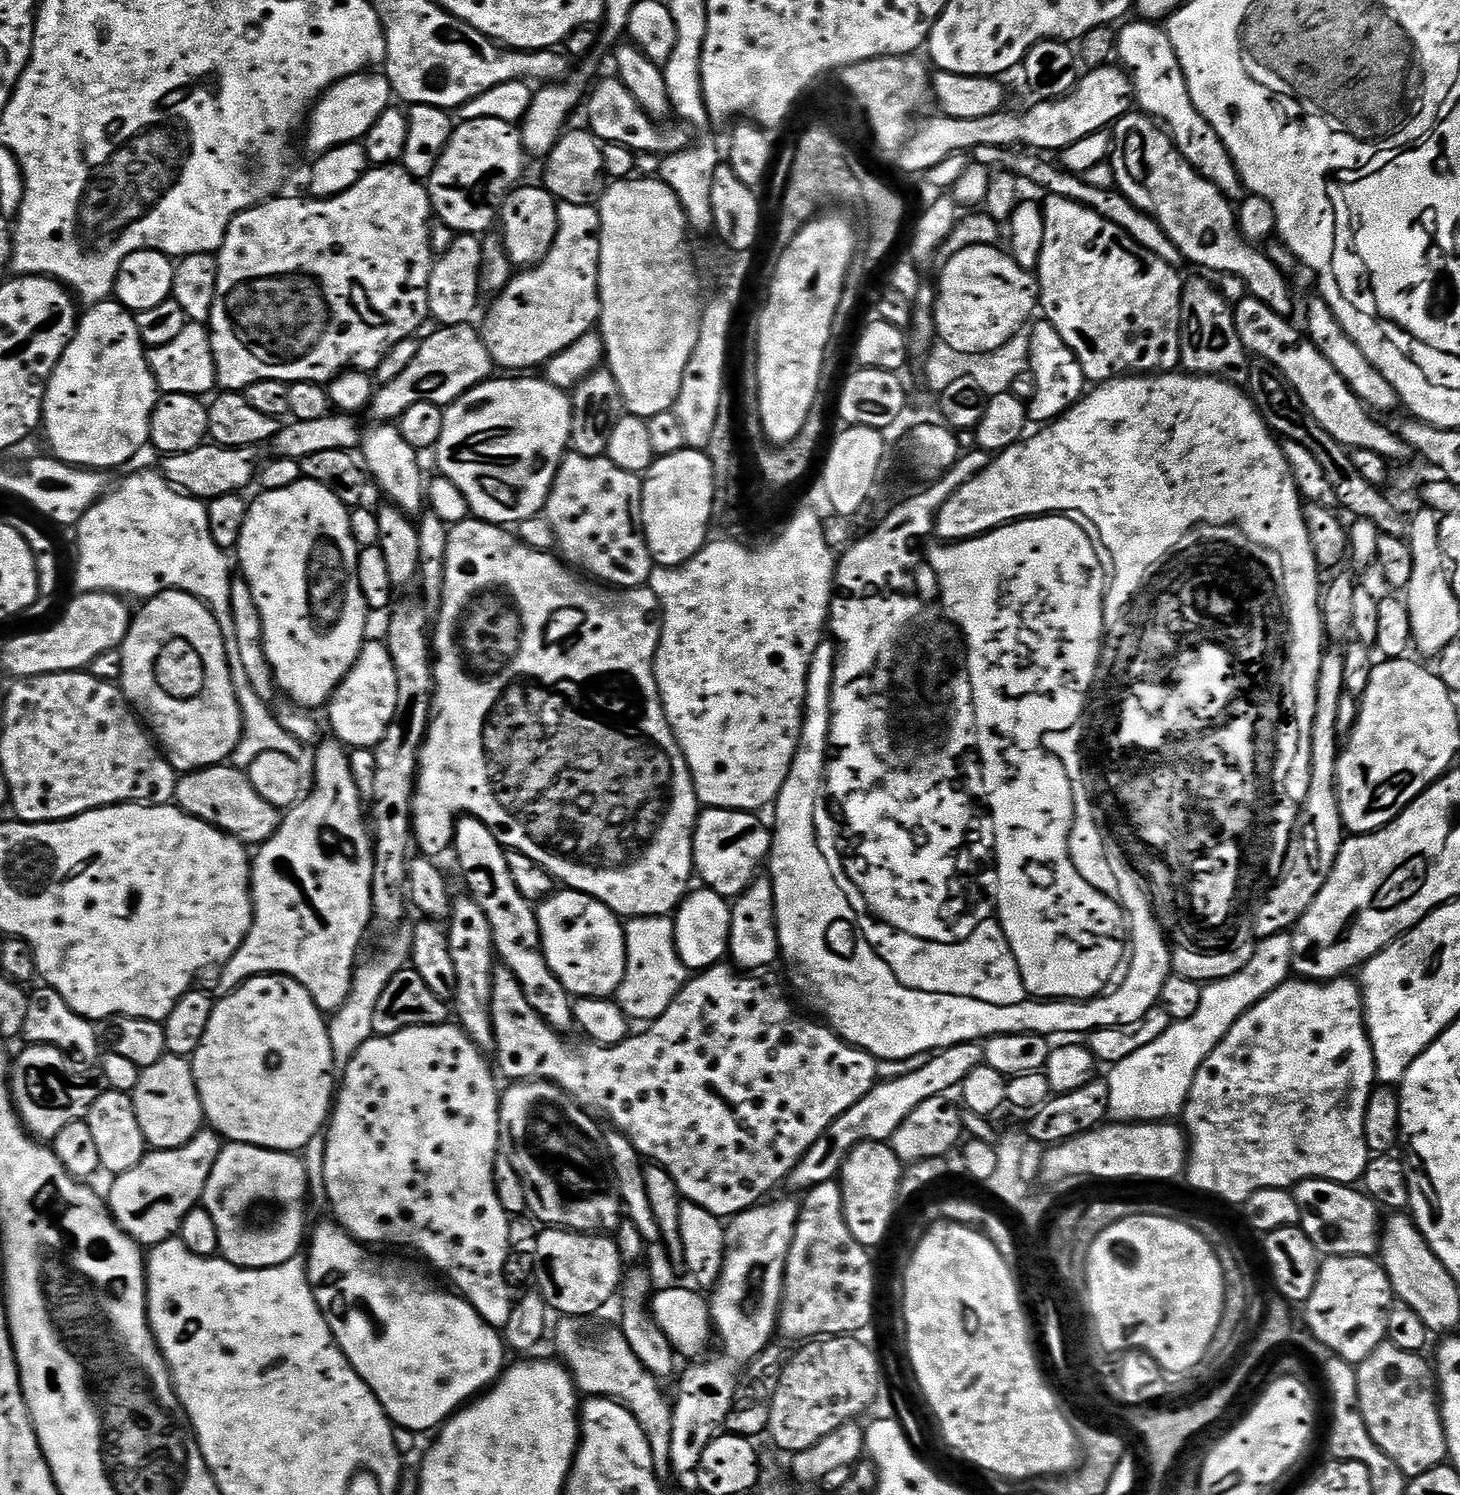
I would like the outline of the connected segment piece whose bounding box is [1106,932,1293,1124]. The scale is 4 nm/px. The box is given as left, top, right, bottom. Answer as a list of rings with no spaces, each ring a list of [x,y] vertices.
[[[1288,932],[1274,934],[1266,941],[1268,964],[1253,962],[1242,966],[1238,974],[1230,978],[1209,980],[1202,987],[1198,1010],[1190,1018],[1175,1021],[1164,1034],[1159,1035],[1150,1046],[1122,1058],[1122,1062],[1107,1069],[1106,1079],[1110,1090],[1108,1115],[1113,1121],[1122,1124],[1137,1122],[1172,1122],[1184,1111],[1184,1104],[1194,1082],[1194,1074],[1206,1062],[1206,1058],[1226,1038],[1230,1026],[1246,1014],[1266,994],[1278,990],[1293,975],[1292,938]]]

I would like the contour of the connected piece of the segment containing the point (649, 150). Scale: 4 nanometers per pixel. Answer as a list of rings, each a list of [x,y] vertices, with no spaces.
[[[619,78],[612,80],[604,80],[592,92],[592,97],[587,97],[586,108],[588,104],[588,123],[587,127],[591,133],[600,142],[610,144],[624,144],[631,152],[637,154],[671,154],[673,152],[681,152],[682,149],[689,147],[690,135],[689,129],[683,123],[672,122],[659,132],[657,121],[650,119],[642,110],[642,106],[638,106],[638,102],[634,102],[634,94],[630,94],[630,90],[626,90],[624,83]]]

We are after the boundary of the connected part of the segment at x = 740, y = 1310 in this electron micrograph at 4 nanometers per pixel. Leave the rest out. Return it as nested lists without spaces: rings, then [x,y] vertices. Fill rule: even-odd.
[[[776,1200],[773,1204],[761,1202],[754,1208],[739,1212],[727,1221],[724,1233],[724,1265],[716,1287],[710,1292],[712,1310],[712,1331],[715,1343],[720,1343],[720,1352],[713,1351],[703,1358],[687,1365],[684,1373],[679,1373],[680,1385],[676,1388],[676,1400],[672,1404],[672,1429],[670,1430],[670,1468],[678,1475],[695,1473],[702,1462],[702,1453],[714,1437],[721,1435],[727,1425],[728,1415],[734,1402],[736,1381],[744,1369],[773,1343],[780,1322],[780,1299],[784,1293],[784,1271],[790,1246],[794,1242],[796,1223],[800,1217],[801,1205],[792,1200]]]

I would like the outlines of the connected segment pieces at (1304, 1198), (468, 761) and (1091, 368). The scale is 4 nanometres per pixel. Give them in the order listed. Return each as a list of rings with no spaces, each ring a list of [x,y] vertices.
[[[1301,1180],[1294,1189],[1298,1210],[1300,1211],[1300,1228],[1314,1242],[1321,1257],[1330,1256],[1370,1256],[1375,1257],[1380,1247],[1382,1235],[1381,1209],[1359,1187],[1330,1182],[1329,1180]]]
[[[469,518],[460,524],[453,524],[448,529],[448,545],[445,552],[445,582],[442,590],[441,606],[439,612],[434,616],[434,627],[430,632],[430,651],[434,657],[432,666],[432,716],[428,720],[428,734],[424,738],[424,745],[420,748],[420,763],[416,765],[416,782],[412,793],[412,811],[410,819],[412,822],[412,835],[415,847],[423,855],[429,858],[440,858],[444,851],[451,849],[456,834],[456,822],[461,816],[473,816],[485,824],[498,838],[498,842],[505,850],[521,852],[526,854],[534,862],[538,862],[557,881],[560,880],[565,889],[574,892],[585,892],[587,896],[593,896],[598,902],[602,902],[609,910],[621,918],[633,916],[672,916],[683,902],[684,897],[690,891],[688,883],[694,880],[694,865],[692,863],[692,843],[694,842],[694,830],[696,819],[700,816],[702,805],[696,791],[692,775],[688,769],[686,758],[676,741],[676,735],[672,732],[670,722],[664,713],[662,698],[656,681],[656,651],[660,645],[660,599],[652,592],[651,587],[643,588],[617,588],[615,586],[601,586],[596,582],[589,582],[581,578],[571,567],[565,566],[552,552],[539,552],[530,546],[526,546],[515,535],[512,536],[507,527],[499,524],[488,524],[485,520]]]
[[[1049,195],[1046,200],[1042,204],[1045,216],[1045,241],[1042,242],[1038,265],[1038,308],[1043,319],[1049,320],[1054,326],[1054,330],[1058,330],[1058,334],[1062,334],[1062,342],[1066,342],[1066,346],[1070,346],[1070,350],[1074,350],[1074,354],[1084,371],[1085,381],[1114,380],[1118,374],[1159,374],[1177,371],[1181,367],[1180,307],[1182,306],[1182,294],[1185,285],[1185,281],[1180,280],[1181,273],[1156,257],[1150,250],[1144,249],[1138,241],[1129,237],[1114,222],[1100,217],[1094,209],[1079,204],[1077,201],[1067,200],[1064,197]]]

